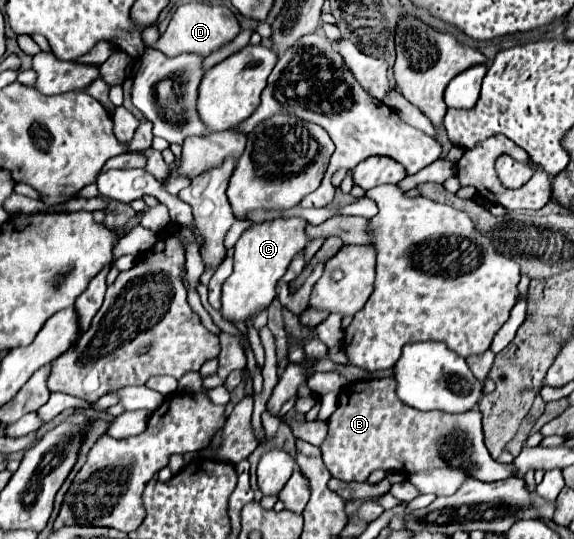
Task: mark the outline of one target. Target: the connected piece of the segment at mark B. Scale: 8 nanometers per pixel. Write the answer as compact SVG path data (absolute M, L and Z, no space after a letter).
M370 379L346 385L338 395L338 407L328 419L330 433L320 445L322 459L332 477L342 481L366 481L376 469L418 473L440 467L478 465L474 477L480 481L500 481L514 475L512 465L494 461L484 445L480 411L442 413L418 411L396 397L394 379Z

